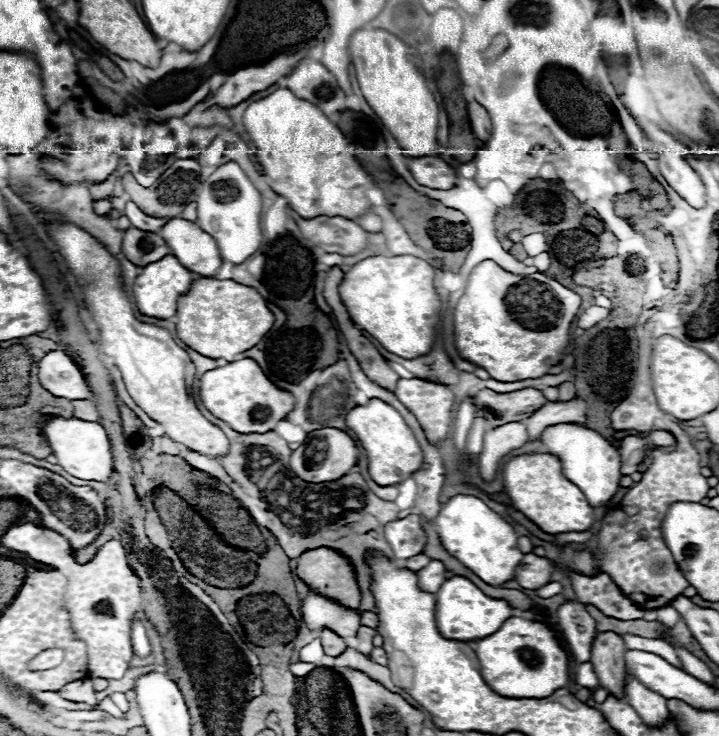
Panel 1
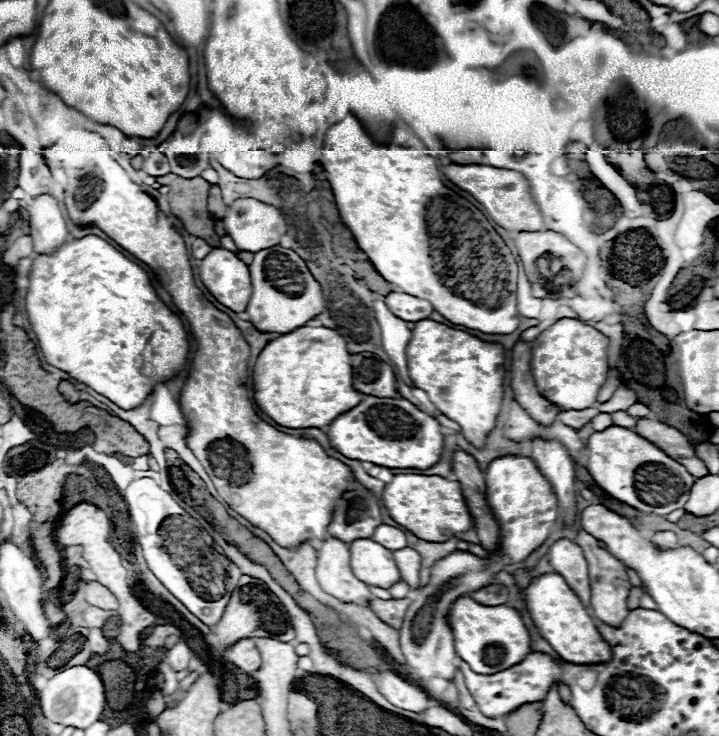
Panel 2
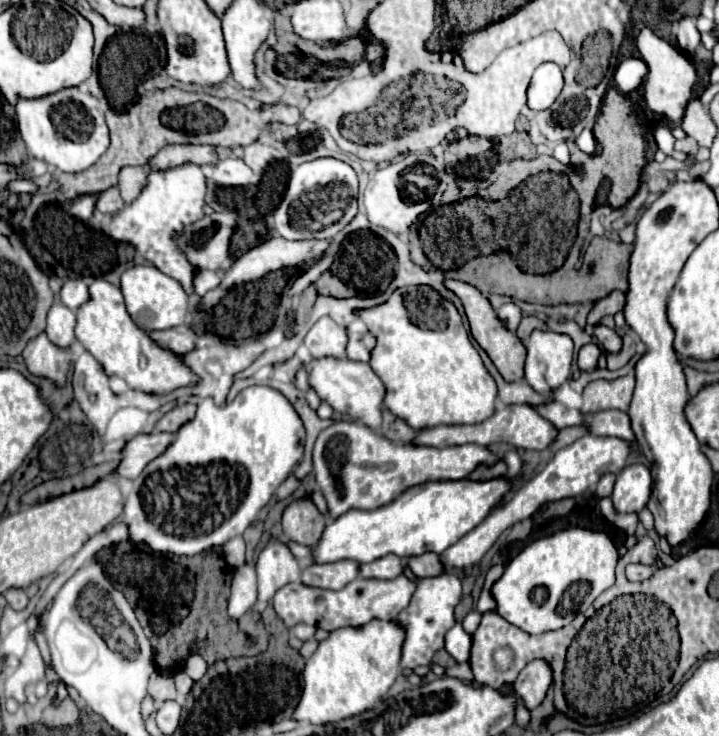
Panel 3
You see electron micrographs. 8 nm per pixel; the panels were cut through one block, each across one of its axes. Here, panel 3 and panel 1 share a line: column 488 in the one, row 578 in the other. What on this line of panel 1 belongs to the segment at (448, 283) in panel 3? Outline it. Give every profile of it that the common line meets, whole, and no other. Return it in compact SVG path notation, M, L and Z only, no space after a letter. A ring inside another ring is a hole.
M314 548L298 558L298 576L328 598L358 608L362 594L350 560L332 548Z

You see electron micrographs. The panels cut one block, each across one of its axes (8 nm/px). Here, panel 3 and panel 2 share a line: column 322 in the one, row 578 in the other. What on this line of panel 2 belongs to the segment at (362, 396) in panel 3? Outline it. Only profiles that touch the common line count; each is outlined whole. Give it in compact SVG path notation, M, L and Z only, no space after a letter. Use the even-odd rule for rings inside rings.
M356 540L350 544L350 566L356 578L368 586L390 588L400 580L400 570L392 558L392 550L374 540Z

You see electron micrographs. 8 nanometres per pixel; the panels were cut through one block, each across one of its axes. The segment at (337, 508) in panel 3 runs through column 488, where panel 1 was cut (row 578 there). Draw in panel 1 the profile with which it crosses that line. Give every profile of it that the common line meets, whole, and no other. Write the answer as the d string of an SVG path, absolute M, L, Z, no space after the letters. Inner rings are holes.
M454 576L446 580L436 592L436 624L440 634L448 640L466 642L490 636L492 632L496 632L496 628L500 628L500 624L504 624L504 620L508 620L508 616L512 616L512 606L506 600L486 596L464 576Z

